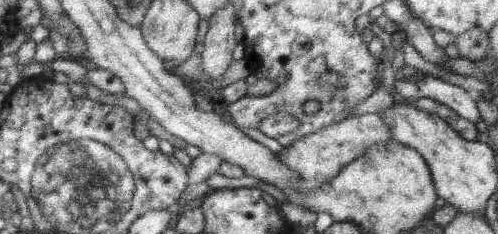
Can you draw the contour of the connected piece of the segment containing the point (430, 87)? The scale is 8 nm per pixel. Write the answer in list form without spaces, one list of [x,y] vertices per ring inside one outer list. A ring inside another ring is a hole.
[[[418,73],[418,77],[418,81],[415,82],[416,96],[434,99],[472,124],[481,121],[480,113],[476,108],[476,100],[472,100],[462,87],[449,84],[440,78],[427,74]]]

